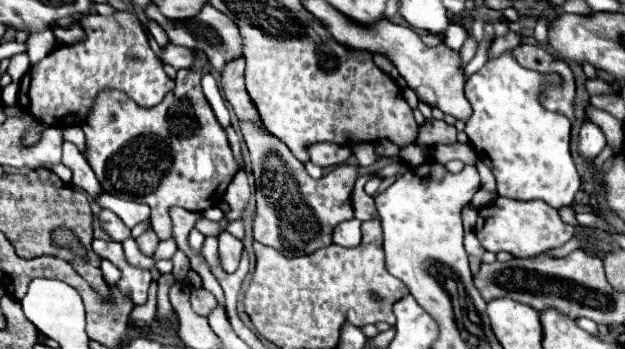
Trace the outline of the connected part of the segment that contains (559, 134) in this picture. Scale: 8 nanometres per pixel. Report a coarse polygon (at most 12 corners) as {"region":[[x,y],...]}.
{"region":[[506,51],[466,81],[468,143],[498,195],[566,207],[580,191],[556,73]]}

